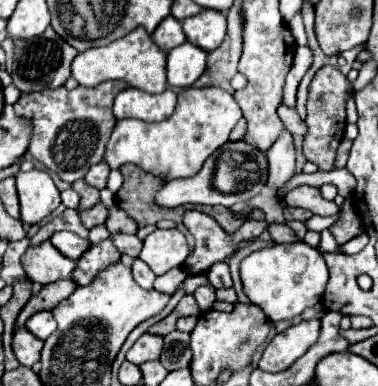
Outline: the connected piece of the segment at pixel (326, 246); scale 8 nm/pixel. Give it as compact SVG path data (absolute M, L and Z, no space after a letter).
M322 230L320 232L320 246L318 246L320 252L340 252L340 246L338 242L334 240L334 236L328 232L328 230Z

